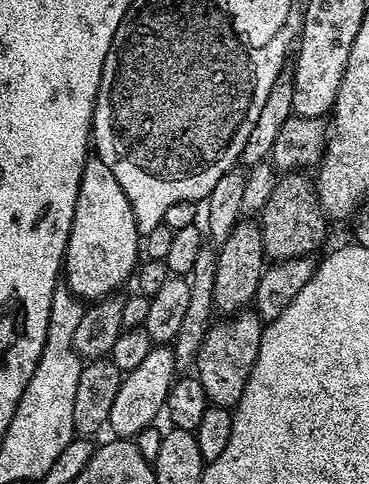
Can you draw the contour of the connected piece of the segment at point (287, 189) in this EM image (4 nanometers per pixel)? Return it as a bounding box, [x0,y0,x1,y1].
[262,171,325,261]

